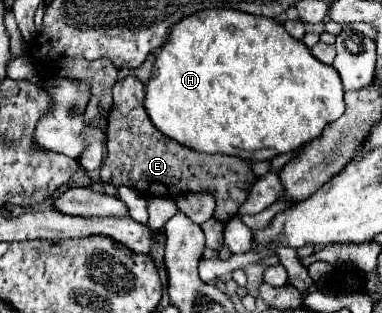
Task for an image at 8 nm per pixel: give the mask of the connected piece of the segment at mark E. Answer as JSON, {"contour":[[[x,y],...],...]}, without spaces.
{"contour":[[[126,76],[118,80],[112,88],[114,102],[108,118],[108,156],[102,164],[100,178],[114,186],[126,184],[124,176],[134,176],[134,188],[144,196],[172,196],[176,194],[172,182],[180,182],[180,194],[186,192],[216,192],[216,212],[214,218],[228,222],[238,208],[248,200],[252,182],[256,176],[250,170],[250,162],[222,156],[222,154],[202,154],[190,150],[170,138],[166,138],[148,118],[144,108],[146,90],[136,76]]]}

